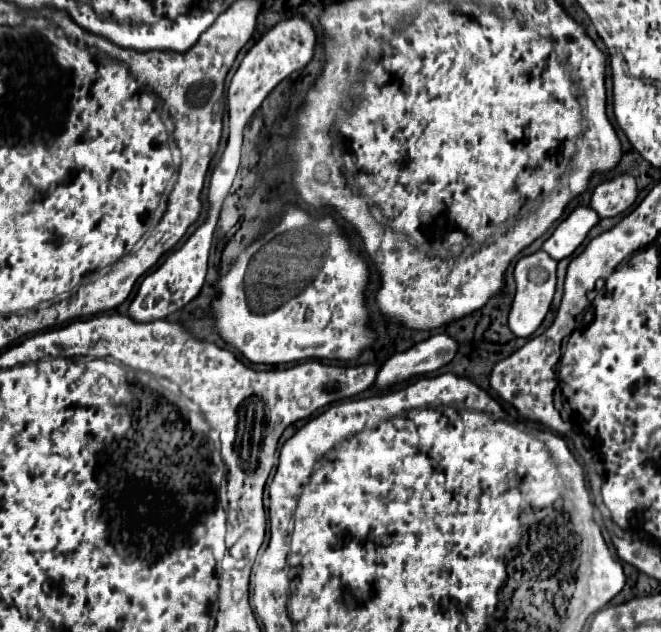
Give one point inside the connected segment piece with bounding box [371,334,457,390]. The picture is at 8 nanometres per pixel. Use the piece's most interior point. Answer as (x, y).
(427, 356)

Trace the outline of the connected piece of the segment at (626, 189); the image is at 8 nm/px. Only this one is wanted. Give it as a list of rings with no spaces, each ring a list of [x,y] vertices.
[[[617,174],[609,180],[599,182],[591,192],[589,206],[599,218],[617,216],[627,210],[637,198],[637,184],[631,174]]]

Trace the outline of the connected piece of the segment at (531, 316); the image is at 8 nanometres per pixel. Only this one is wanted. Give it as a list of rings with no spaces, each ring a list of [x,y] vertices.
[[[543,250],[535,252],[535,254],[529,254],[529,256],[523,256],[517,262],[515,272],[513,272],[517,292],[515,292],[511,310],[509,310],[509,328],[515,336],[525,336],[525,338],[531,336],[539,328],[539,324],[543,322],[545,314],[549,312],[553,294],[555,294],[555,280],[557,280],[555,270],[557,270],[557,260],[553,260]]]

